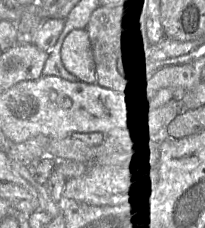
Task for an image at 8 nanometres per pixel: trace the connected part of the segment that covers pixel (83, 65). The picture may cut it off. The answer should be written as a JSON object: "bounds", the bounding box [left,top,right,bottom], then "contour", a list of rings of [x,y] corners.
{"bounds":[61,29,96,83],"contour":[[[86,29],[69,32],[61,47],[61,60],[64,67],[79,81],[96,83],[95,63]]]}

